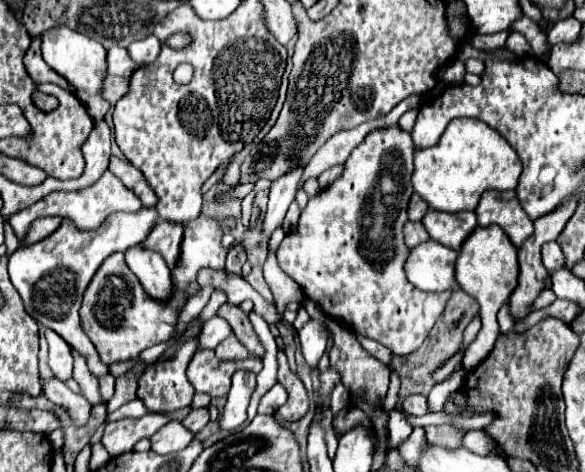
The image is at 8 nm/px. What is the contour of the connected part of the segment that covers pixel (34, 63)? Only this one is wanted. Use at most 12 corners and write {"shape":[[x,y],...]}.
{"shape":[[39,38],[25,54],[25,68],[37,84],[51,82],[75,94],[67,80],[43,62]]}

